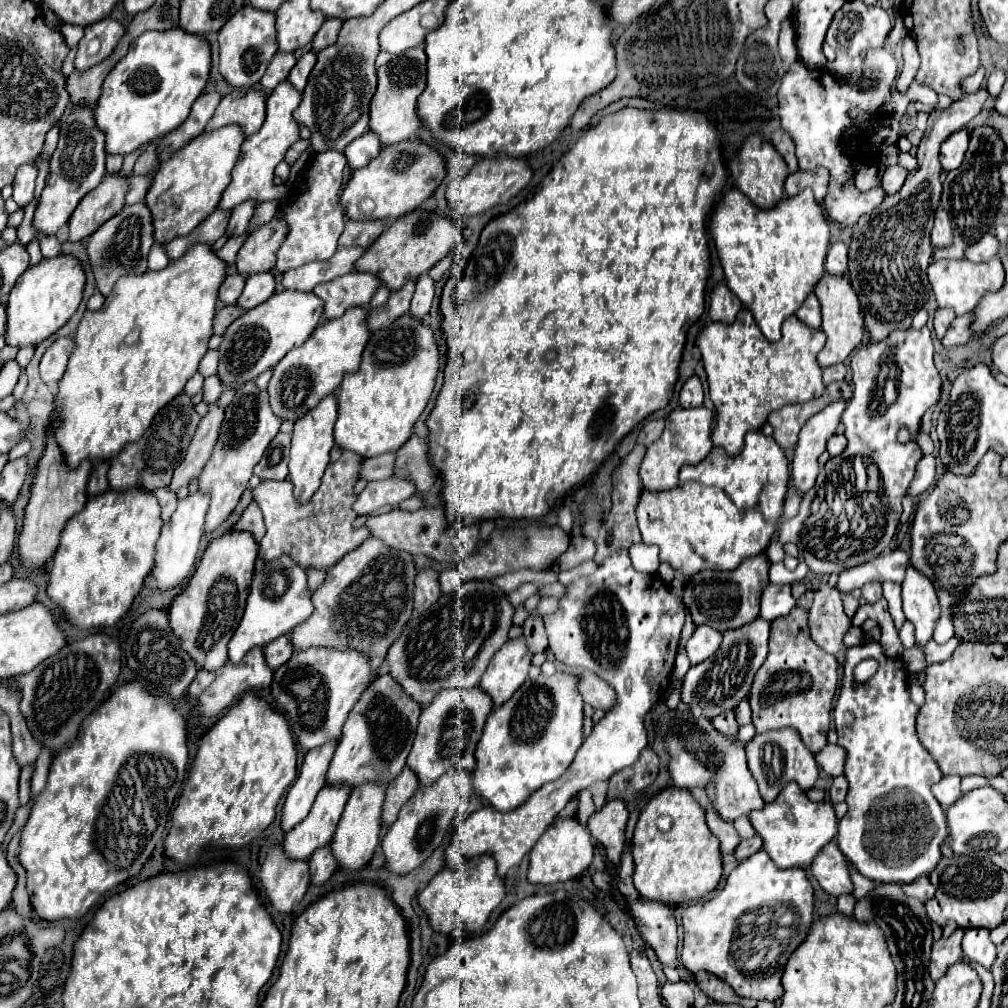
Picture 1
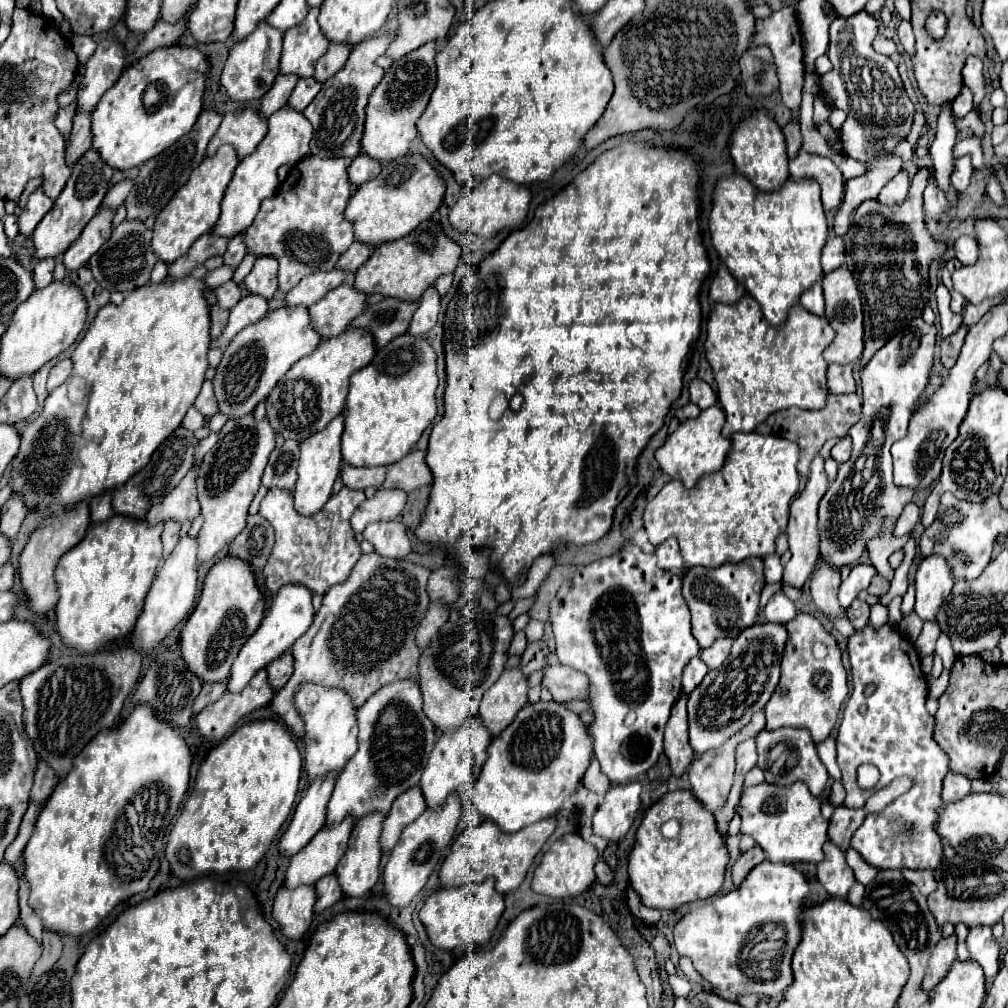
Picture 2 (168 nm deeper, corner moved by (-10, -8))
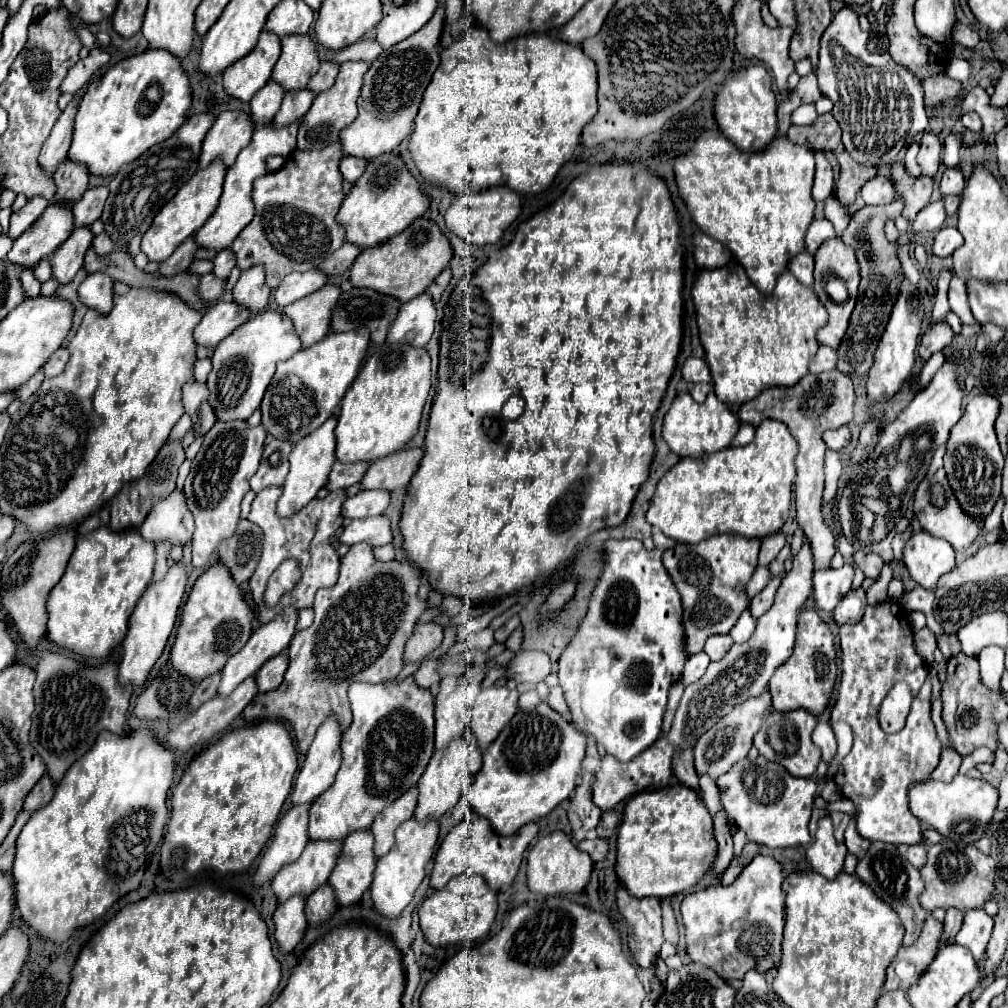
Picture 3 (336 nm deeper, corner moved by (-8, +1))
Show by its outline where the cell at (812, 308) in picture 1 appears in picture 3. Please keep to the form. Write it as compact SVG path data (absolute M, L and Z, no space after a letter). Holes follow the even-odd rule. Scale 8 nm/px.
M802 251L800 255L796 255L790 263L790 273L800 281L804 283L806 287L812 287L814 285L814 277L812 277L812 271L814 271L814 257L808 255L806 251Z

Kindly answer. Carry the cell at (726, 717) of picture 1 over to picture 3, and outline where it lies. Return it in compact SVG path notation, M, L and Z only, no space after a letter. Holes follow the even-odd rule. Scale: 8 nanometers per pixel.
M720 809L716 815L714 815L714 835L716 835L716 841L718 841L718 859L716 863L712 865L714 871L724 871L730 861L732 861L732 835L730 835L730 829L728 829L728 823L726 823L726 811Z

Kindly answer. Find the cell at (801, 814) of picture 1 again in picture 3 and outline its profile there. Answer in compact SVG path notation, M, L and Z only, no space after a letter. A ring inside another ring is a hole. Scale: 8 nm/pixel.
M758 757L756 761L742 759L728 775L722 775L716 781L720 787L728 787L728 793L722 799L724 809L732 815L738 827L746 833L746 837L758 845L766 847L800 847L812 843L808 823L814 809L816 783L812 779L792 777L778 763L766 761ZM740 771L740 775L736 775Z

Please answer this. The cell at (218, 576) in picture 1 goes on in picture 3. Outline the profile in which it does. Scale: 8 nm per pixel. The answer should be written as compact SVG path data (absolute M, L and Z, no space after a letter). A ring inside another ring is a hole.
M220 561L216 565L212 565L210 569L206 569L194 583L192 591L190 591L190 597L184 605L184 611L182 611L182 619L180 619L180 627L178 627L178 633L176 633L176 641L174 641L174 647L170 651L170 661L176 669L180 669L184 675L188 675L190 679L194 681L200 681L208 675L214 675L218 671L222 671L222 667L226 665L226 661L244 647L244 643L248 641L250 633L252 633L252 623L254 623L254 607L246 603L244 599L244 593L242 589L234 583L228 567L220 565Z

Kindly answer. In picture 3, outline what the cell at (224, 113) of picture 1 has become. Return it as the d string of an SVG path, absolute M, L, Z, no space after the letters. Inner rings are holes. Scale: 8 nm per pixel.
M224 111L210 127L200 155L200 167L206 167L214 157L222 155L230 167L238 153L250 143L254 133L254 121L244 111Z

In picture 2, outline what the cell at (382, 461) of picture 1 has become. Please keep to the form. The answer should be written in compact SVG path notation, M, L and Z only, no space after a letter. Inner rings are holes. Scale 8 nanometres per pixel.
M344 464L340 470L344 486L352 490L364 490L368 486L378 488L378 484L384 482L386 478L386 466L376 466L376 468L354 468Z

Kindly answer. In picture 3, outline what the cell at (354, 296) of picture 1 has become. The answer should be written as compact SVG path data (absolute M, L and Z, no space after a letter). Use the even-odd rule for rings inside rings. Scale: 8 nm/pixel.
M324 285L316 293L306 295L304 299L298 299L282 309L294 321L304 347L320 341L330 331L332 309L336 307L340 295L342 289L338 285Z

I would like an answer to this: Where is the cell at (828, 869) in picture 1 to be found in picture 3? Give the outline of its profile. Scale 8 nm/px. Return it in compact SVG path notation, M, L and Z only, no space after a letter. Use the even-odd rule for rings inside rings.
M822 817L818 821L814 843L806 851L806 859L810 859L812 869L824 875L826 879L836 879L844 867L846 855L848 849L844 847L844 843L838 843L834 839L834 827L830 817Z

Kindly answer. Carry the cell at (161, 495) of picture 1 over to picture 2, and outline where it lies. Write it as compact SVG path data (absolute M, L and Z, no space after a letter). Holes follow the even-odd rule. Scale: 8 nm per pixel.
M168 522L168 526L164 528L162 532L162 544L164 544L164 558L174 550L176 542L178 542L178 532L180 532L180 526L176 522Z

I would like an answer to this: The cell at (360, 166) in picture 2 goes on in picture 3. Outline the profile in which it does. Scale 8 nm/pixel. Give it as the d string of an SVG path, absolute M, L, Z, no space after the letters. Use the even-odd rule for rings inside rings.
M346 155L342 161L340 161L340 171L342 171L342 177L350 183L354 183L366 169L366 159L360 159L360 157L352 157L352 155Z

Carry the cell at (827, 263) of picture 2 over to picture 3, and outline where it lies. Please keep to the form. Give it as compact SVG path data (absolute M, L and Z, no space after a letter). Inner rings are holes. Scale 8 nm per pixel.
M816 219L816 221L812 221L812 225L808 227L806 251L808 251L810 255L814 255L822 243L826 243L828 239L834 239L834 237L836 237L836 231L834 231L832 223L830 223L828 219Z

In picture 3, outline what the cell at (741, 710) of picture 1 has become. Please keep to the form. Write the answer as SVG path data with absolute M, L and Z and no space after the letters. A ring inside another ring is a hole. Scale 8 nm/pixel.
M766 691L756 699L748 699L740 705L736 705L724 719L720 719L720 723L716 723L716 727L712 727L708 733L704 733L694 747L694 765L696 765L698 777L706 775L716 781L720 775L728 773L734 767L734 763L742 761L752 747L752 737L764 725L764 719L768 717L770 711L772 711L770 693Z

